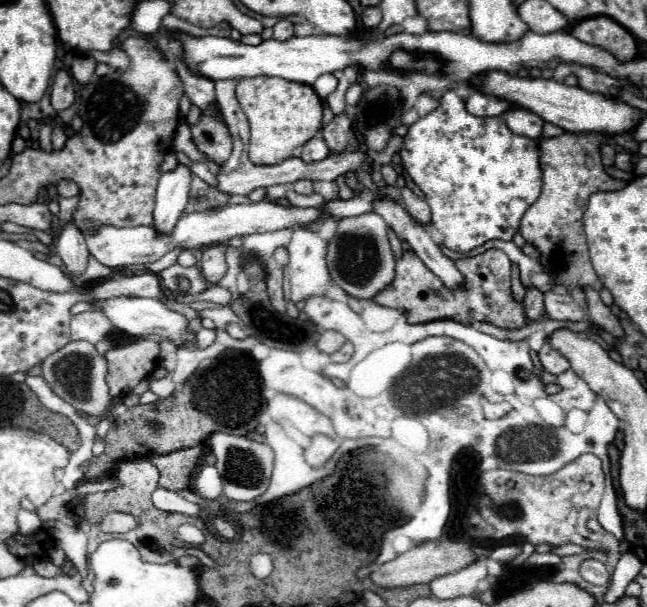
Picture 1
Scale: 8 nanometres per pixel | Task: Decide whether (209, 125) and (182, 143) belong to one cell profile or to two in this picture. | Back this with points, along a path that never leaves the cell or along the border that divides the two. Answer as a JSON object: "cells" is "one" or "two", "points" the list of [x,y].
{"cells":"two","points":[[190,127],[192,132],[192,139],[194,140],[194,145],[196,145],[196,147],[201,152],[203,152],[204,155],[207,155],[208,158]]}

